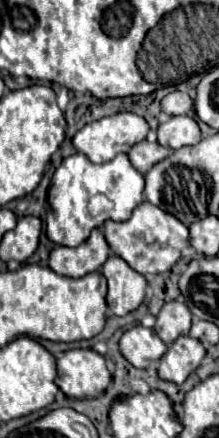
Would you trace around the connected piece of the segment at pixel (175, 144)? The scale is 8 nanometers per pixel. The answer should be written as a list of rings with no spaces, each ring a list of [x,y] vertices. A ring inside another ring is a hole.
[[[181,115],[181,117],[171,117],[167,123],[159,125],[159,143],[163,147],[179,149],[185,145],[195,145],[201,141],[201,131],[195,119]]]

